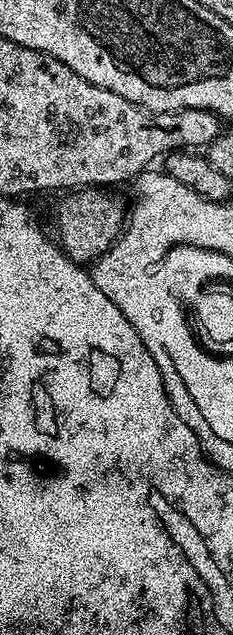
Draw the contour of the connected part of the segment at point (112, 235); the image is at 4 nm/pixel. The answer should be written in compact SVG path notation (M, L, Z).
M88 187L71 191L55 209L55 229L59 232L57 244L70 261L94 263L119 238L125 228L125 205L114 197L114 192L103 187Z

